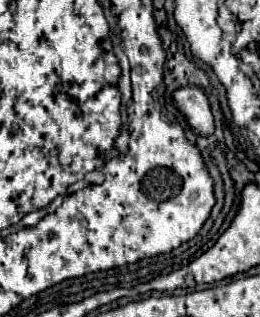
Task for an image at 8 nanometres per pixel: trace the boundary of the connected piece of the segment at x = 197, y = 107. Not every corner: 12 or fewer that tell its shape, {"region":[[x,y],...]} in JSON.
{"region":[[197,86],[177,88],[175,108],[191,130],[211,136],[215,130],[207,96]]}

